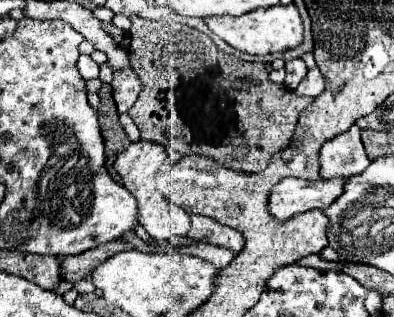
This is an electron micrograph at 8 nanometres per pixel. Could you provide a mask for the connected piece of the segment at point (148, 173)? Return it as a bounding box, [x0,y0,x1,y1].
[114,142,190,234]

